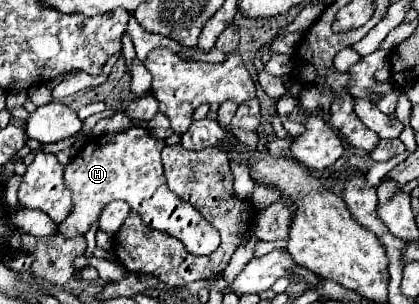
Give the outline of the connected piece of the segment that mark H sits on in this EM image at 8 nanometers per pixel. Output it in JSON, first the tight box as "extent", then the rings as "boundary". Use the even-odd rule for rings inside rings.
{"extent":[60,126,220,254],"boundary":[[[132,126],[120,134],[104,134],[90,136],[72,162],[64,168],[66,186],[72,192],[72,212],[64,222],[60,222],[60,232],[66,238],[74,238],[84,234],[98,218],[106,204],[114,200],[124,200],[136,212],[146,226],[168,232],[182,240],[182,244],[192,254],[210,254],[220,244],[220,236],[210,222],[192,208],[192,204],[180,200],[174,192],[170,192],[160,152],[164,148],[164,140],[154,138],[146,128]]]}

